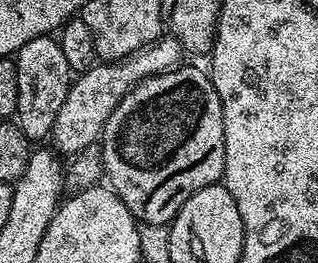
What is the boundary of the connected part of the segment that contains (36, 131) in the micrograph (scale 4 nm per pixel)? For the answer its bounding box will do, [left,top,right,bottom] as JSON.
[16,34,72,141]

